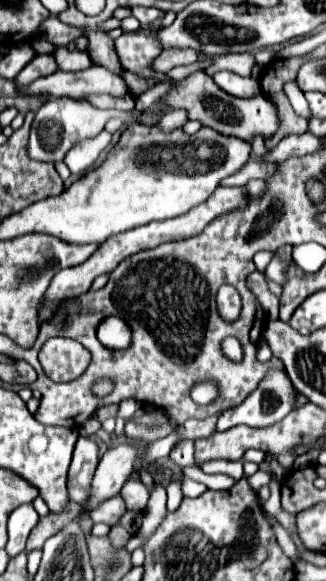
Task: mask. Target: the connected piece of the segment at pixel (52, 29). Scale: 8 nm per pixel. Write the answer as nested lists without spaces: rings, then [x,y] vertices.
[[[51,16],[49,20],[45,20],[45,24],[41,24],[39,32],[41,32],[41,36],[45,36],[47,42],[51,42],[55,46],[67,46],[69,42],[73,42],[75,38],[79,38],[83,34],[82,29],[61,24],[61,20],[57,20],[57,16]]]

